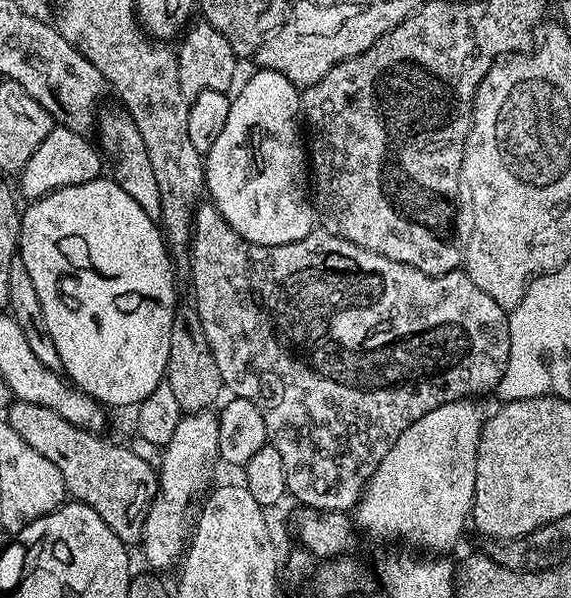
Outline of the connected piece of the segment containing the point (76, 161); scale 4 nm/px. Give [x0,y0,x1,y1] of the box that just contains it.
[17,124,104,200]

